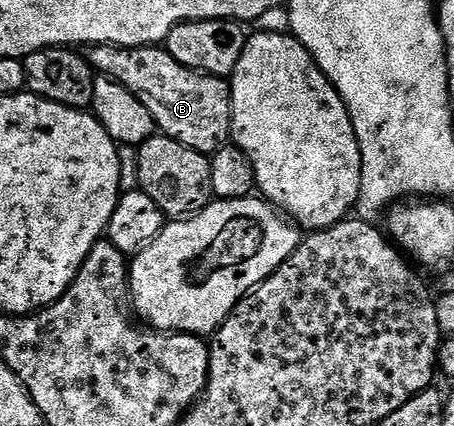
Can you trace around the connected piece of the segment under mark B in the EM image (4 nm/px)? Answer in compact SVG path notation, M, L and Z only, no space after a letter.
M97 44L87 49L86 55L88 63L99 75L126 86L126 90L130 90L130 94L134 94L146 110L150 110L157 129L163 135L182 142L182 146L190 146L190 150L205 154L217 152L223 144L229 143L232 134L232 86L225 77L211 76L190 66L182 66L182 62L175 60L164 46L119 48L117 44Z

